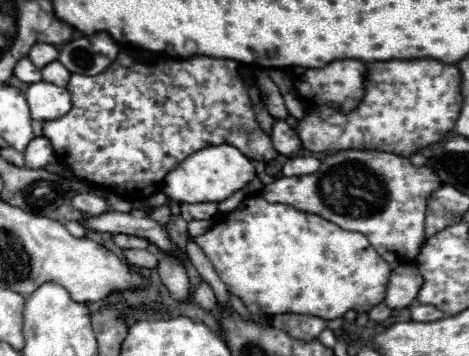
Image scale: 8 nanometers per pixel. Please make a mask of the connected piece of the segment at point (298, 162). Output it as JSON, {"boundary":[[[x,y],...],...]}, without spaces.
{"boundary":[[[290,156],[288,162],[282,168],[284,176],[302,176],[302,174],[312,174],[320,166],[320,160],[314,156]]]}

